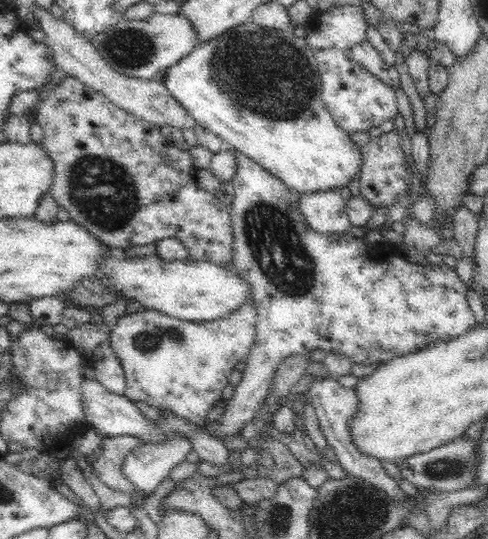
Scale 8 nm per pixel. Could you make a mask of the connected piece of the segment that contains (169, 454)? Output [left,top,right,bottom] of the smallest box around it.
[121,429,191,494]

